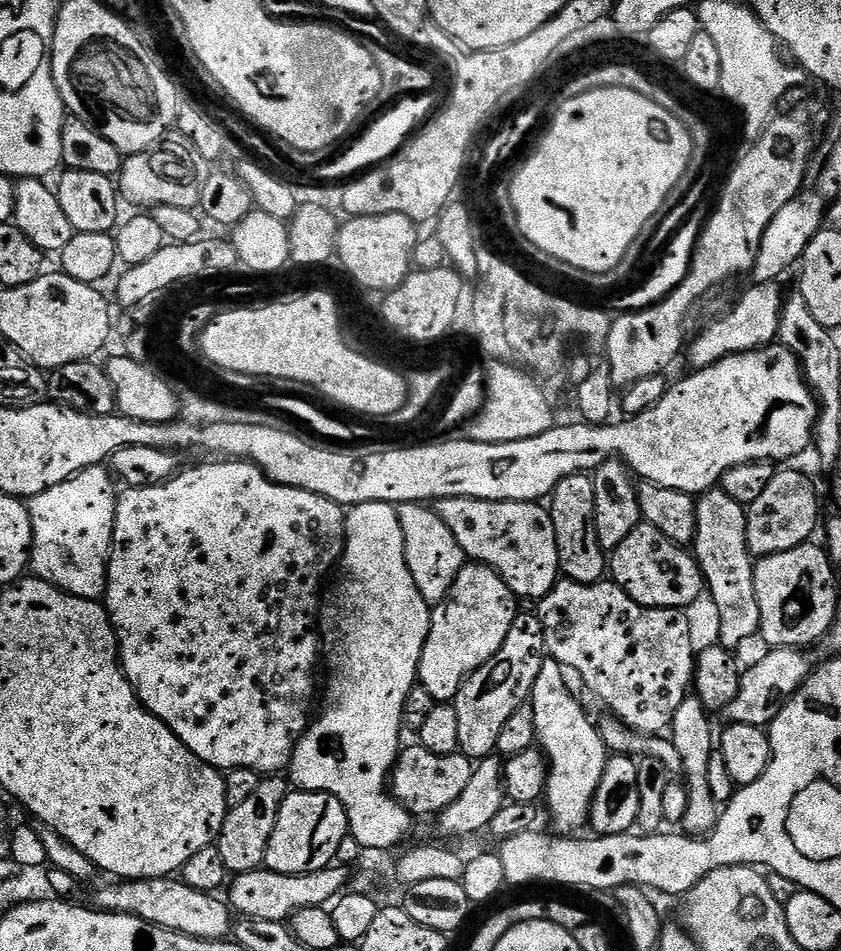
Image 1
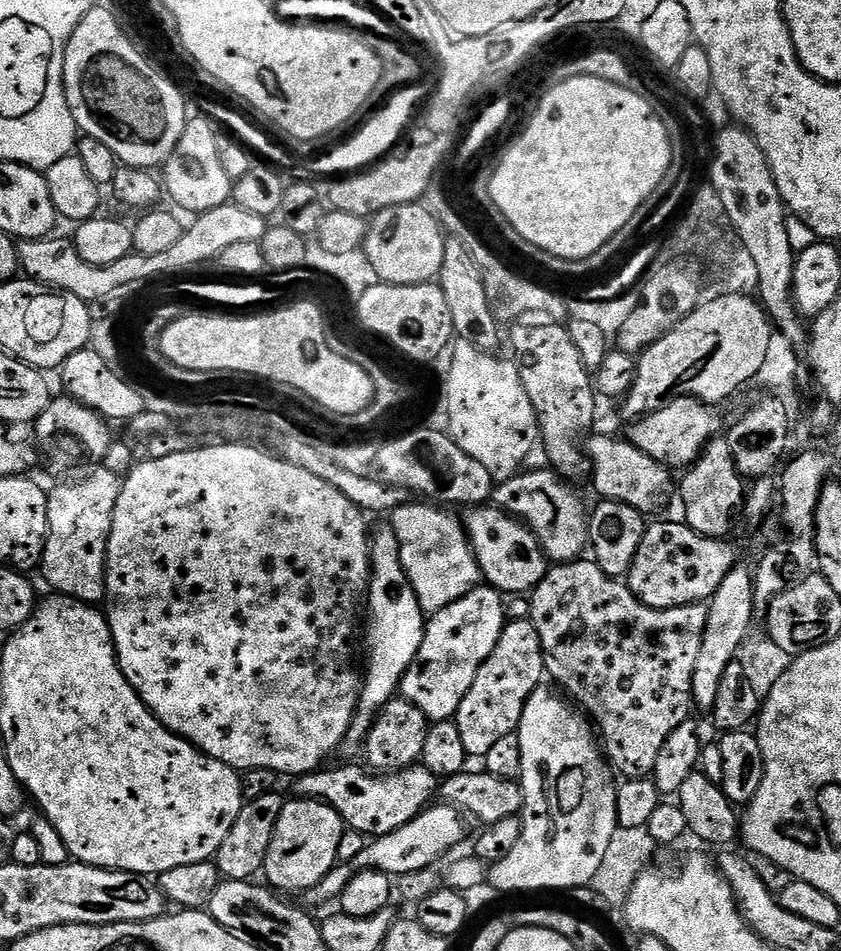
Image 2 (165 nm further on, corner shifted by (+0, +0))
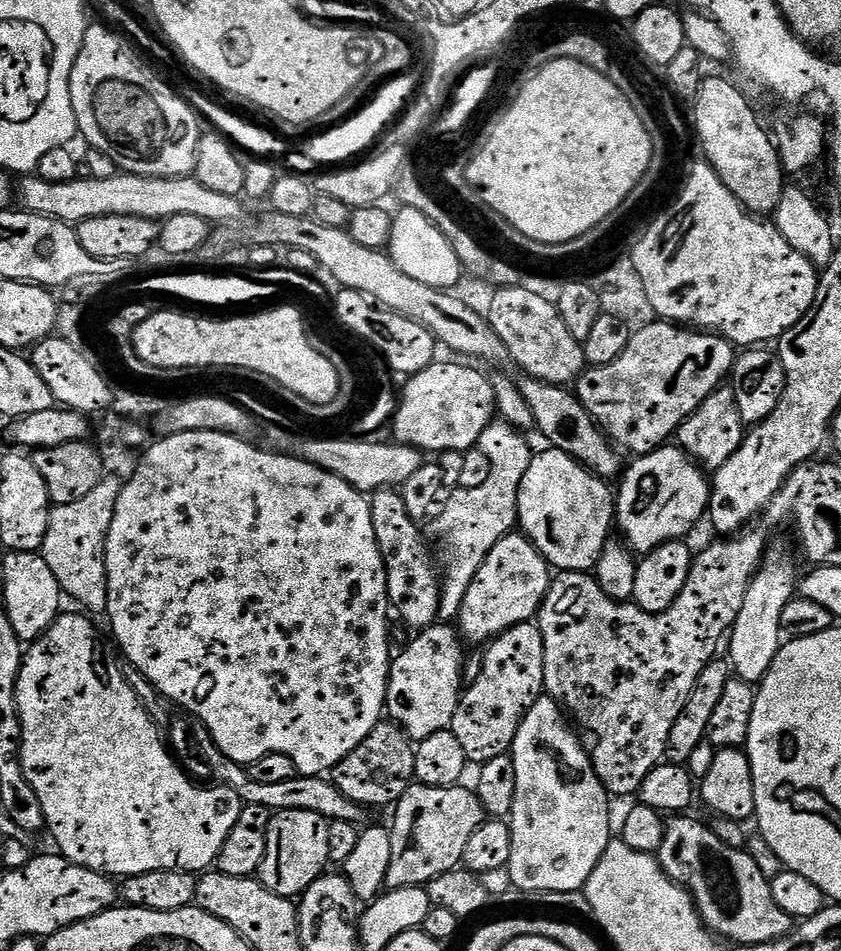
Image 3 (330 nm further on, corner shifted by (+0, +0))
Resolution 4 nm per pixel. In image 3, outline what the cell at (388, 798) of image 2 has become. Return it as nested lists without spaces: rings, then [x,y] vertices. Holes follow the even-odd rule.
[[[212,752],[211,775],[216,775],[221,785],[226,788],[233,788],[239,794],[244,804],[253,804],[254,806],[266,806],[272,809],[273,813],[285,812],[286,810],[310,810],[314,814],[322,814],[327,820],[341,820],[359,825],[360,819],[366,815],[365,809],[361,805],[350,802],[342,790],[338,790],[331,779],[324,776],[302,776],[297,774],[290,782],[277,783],[274,786],[254,782],[254,778],[248,776],[247,767],[234,763],[226,754],[216,756]]]

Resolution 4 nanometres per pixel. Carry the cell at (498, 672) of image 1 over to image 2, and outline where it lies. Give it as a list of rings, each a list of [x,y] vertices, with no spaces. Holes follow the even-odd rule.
[[[509,619],[498,638],[498,646],[494,646],[490,658],[481,664],[474,686],[470,686],[462,698],[462,706],[458,706],[454,717],[458,734],[462,734],[462,746],[466,746],[469,757],[483,758],[500,739],[517,731],[527,699],[545,676],[544,651],[538,630],[531,619]]]

